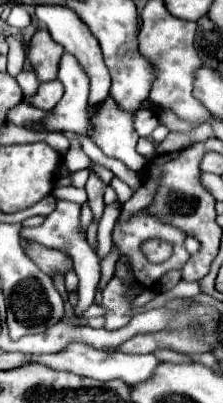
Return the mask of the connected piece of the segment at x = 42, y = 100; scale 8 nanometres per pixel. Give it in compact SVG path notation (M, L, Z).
M55 79L51 82L41 83L39 86L39 93L35 93L33 97L31 97L31 101L29 99L25 99L29 105L33 105L33 107L39 107L39 109L51 109L53 105L57 105L60 101L64 93L64 88L62 83Z

